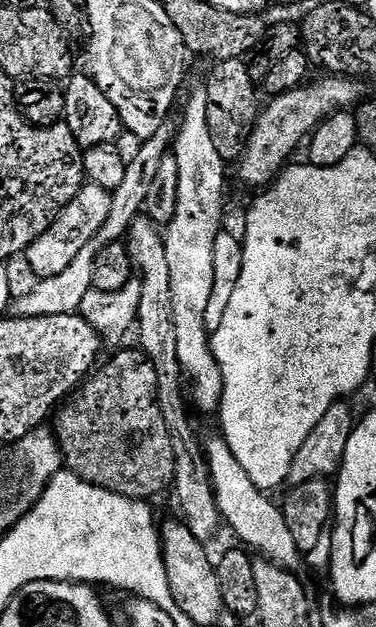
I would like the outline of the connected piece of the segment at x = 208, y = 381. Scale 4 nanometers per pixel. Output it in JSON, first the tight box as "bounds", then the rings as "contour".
{"bounds":[164,85,228,412],"contour":[[[198,85],[198,88],[190,95],[190,100],[186,103],[186,112],[182,115],[182,128],[179,126],[176,131],[176,138],[172,144],[172,154],[176,161],[176,169],[180,169],[180,193],[176,197],[176,213],[172,221],[168,224],[164,231],[164,238],[166,240],[166,260],[168,261],[168,269],[172,273],[172,317],[176,321],[176,353],[180,357],[183,368],[188,369],[194,374],[194,403],[193,406],[199,407],[202,411],[217,412],[222,406],[222,374],[218,368],[218,364],[214,361],[214,352],[210,349],[210,340],[212,338],[211,332],[206,329],[206,322],[204,321],[204,313],[208,313],[208,301],[212,298],[212,249],[216,249],[216,237],[224,229],[222,223],[222,214],[226,211],[226,167],[228,167],[227,160],[220,157],[220,153],[216,149],[216,144],[212,141],[212,133],[208,129],[208,93],[205,86]]]}

